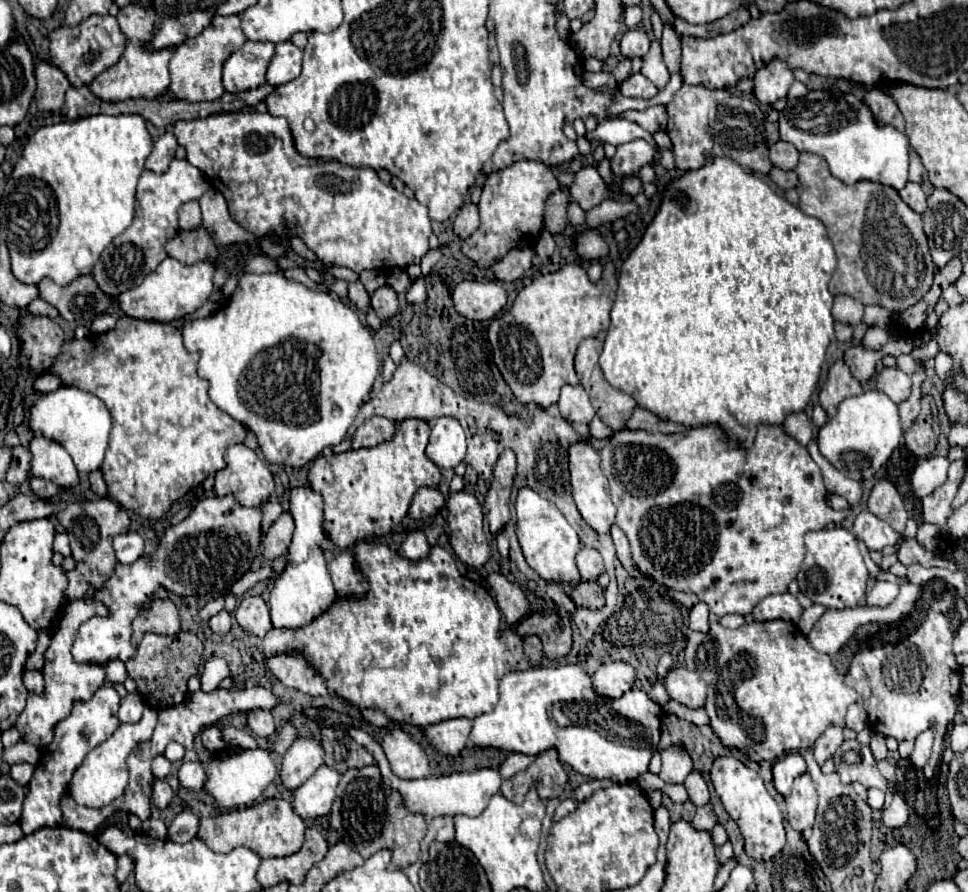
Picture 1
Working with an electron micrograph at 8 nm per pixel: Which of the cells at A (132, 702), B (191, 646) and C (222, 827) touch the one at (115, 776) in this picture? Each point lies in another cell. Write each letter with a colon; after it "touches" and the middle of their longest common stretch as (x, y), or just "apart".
A: touches (139, 718)
B: touches (152, 708)
C: apart

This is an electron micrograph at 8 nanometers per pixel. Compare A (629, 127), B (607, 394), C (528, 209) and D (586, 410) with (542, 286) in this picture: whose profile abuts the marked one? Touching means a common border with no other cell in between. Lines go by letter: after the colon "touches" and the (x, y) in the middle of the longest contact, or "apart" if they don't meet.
A: apart
B: touches (575, 354)
C: apart
D: touches (561, 388)

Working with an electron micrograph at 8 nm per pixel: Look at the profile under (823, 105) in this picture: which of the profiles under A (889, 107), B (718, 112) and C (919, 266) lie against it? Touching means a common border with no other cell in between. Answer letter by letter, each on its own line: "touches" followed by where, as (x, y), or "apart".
A: touches (876, 119)
B: touches (778, 130)
C: touches (842, 180)

